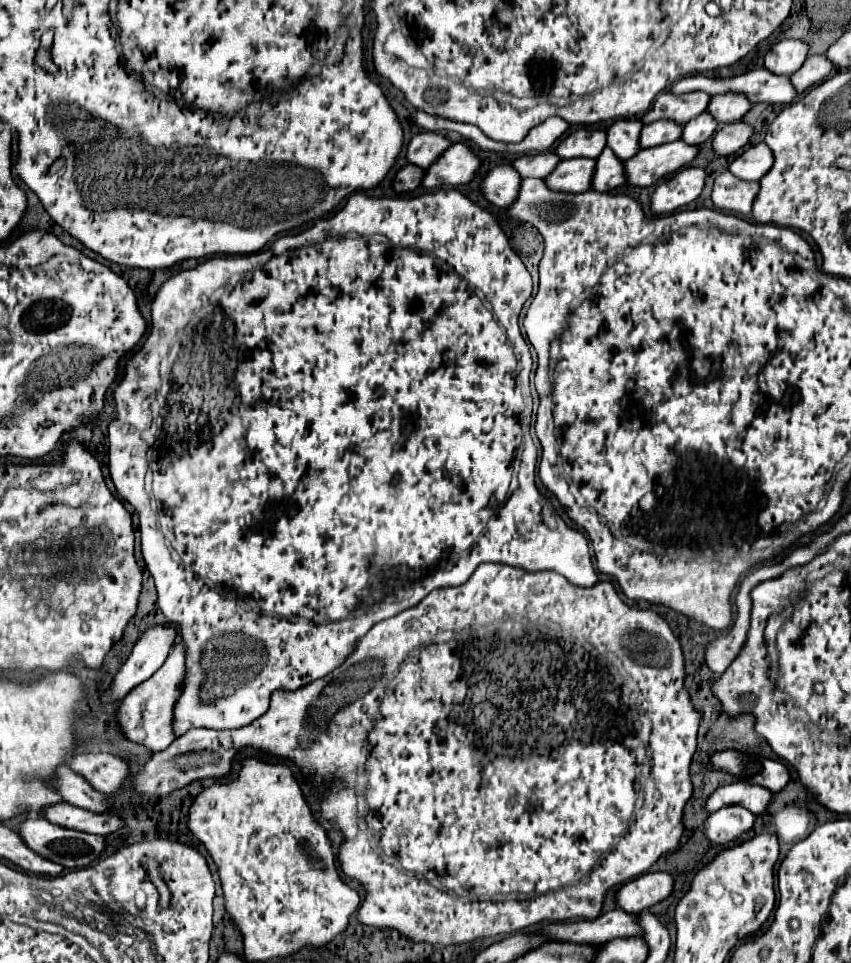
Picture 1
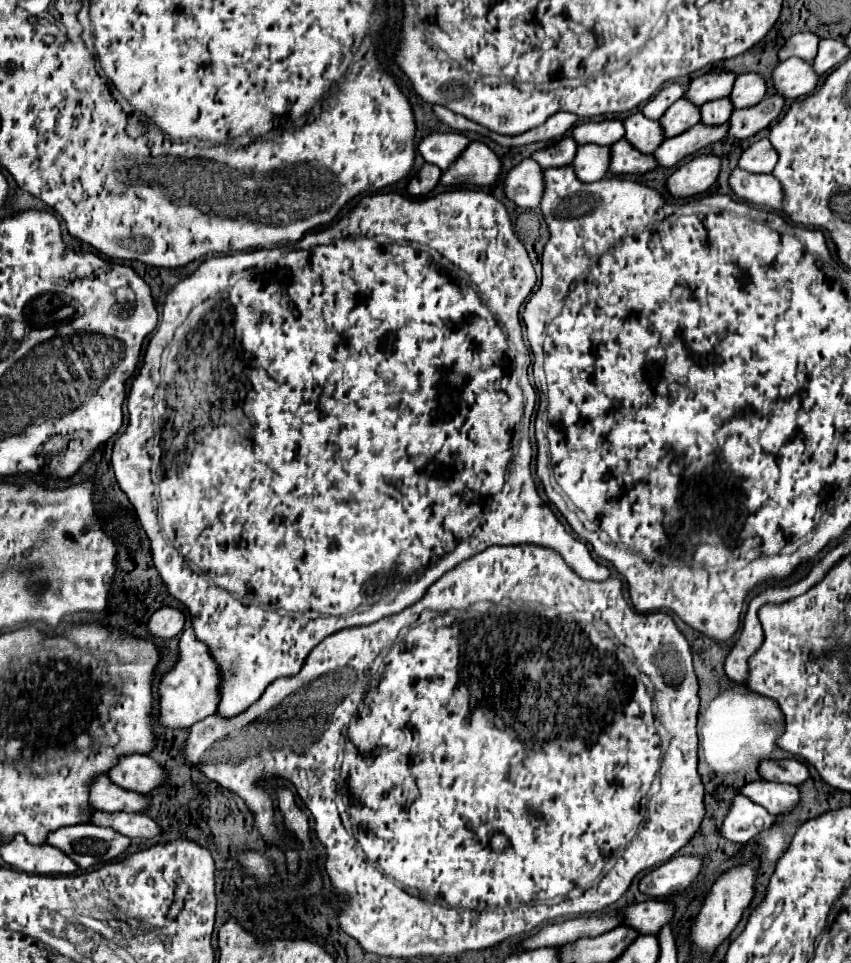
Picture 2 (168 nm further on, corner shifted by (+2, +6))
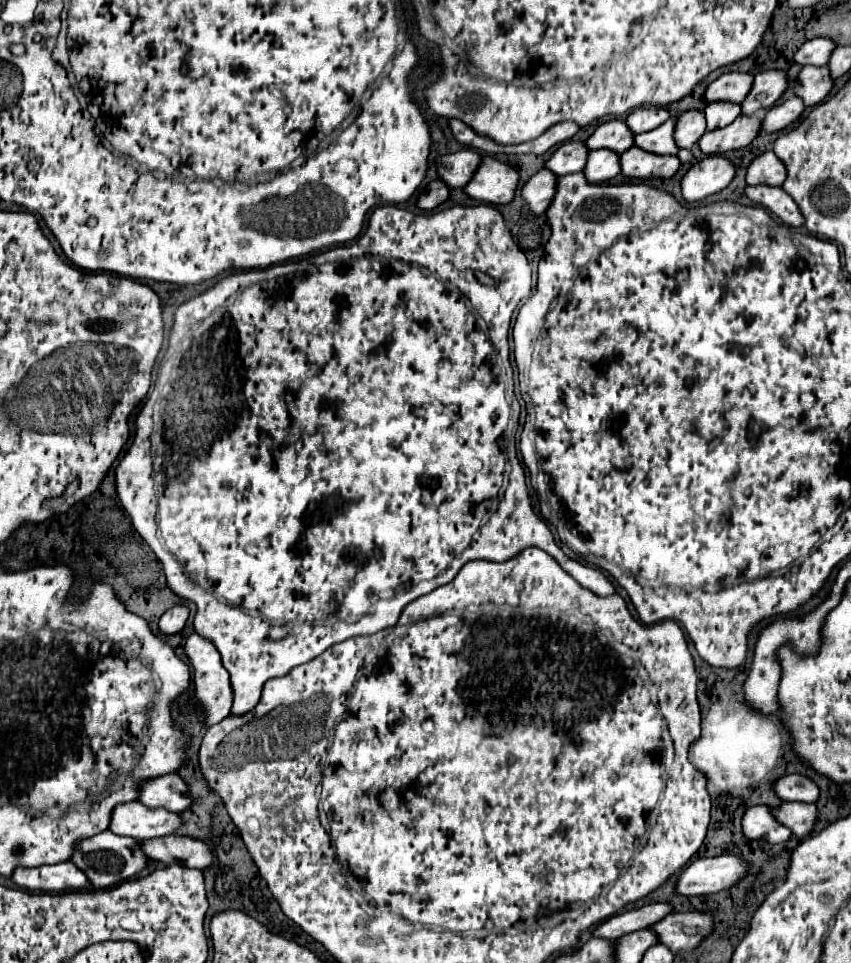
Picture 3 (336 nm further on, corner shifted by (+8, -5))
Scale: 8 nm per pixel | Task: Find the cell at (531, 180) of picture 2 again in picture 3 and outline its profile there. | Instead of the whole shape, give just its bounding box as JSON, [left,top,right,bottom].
[522,169,558,215]

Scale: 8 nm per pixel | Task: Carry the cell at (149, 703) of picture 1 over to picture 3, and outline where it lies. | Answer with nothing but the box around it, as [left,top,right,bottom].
[186,633,232,725]

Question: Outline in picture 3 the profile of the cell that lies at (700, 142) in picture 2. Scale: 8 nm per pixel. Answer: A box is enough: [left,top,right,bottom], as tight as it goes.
[698,115,762,155]

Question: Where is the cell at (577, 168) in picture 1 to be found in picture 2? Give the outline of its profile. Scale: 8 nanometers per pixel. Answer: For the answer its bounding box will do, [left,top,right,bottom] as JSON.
[572,144,610,182]

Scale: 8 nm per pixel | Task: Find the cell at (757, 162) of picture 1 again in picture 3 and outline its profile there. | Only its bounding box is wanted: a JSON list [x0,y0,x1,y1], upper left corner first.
[746,151,786,185]

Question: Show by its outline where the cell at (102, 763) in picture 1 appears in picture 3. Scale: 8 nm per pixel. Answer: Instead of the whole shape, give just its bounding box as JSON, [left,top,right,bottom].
[140,775,190,813]

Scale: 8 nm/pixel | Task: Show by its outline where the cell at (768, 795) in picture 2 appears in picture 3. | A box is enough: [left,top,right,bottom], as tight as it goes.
[774,801,818,839]

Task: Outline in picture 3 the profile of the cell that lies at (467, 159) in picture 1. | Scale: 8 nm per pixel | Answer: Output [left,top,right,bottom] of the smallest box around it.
[464,155,520,205]

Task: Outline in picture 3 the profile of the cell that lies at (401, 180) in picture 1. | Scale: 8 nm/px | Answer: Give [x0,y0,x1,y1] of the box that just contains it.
[418,179,450,211]

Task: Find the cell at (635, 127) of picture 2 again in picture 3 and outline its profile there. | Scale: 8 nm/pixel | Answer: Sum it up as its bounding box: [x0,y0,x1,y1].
[634,117,678,155]

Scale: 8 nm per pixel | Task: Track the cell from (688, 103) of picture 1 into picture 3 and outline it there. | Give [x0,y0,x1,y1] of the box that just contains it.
[704,71,754,103]

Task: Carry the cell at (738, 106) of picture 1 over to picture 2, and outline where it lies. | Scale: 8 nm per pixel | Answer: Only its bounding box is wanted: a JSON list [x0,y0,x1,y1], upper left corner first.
[730,74,768,110]

